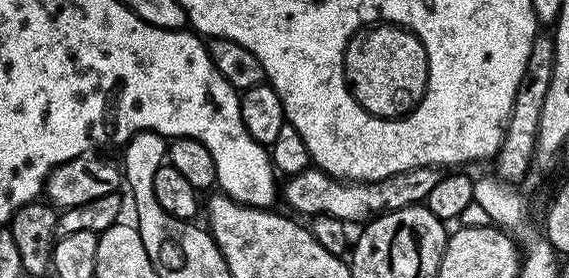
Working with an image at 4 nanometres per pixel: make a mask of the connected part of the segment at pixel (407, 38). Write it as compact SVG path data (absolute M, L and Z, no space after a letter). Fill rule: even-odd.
M370 16L355 20L351 25L353 38L346 41L346 51L343 52L342 69L343 84L347 94L363 104L369 112L387 114L387 116L411 116L415 108L419 108L421 93L431 78L425 74L427 69L427 52L424 51L423 38L420 31L414 31L413 25L398 18L387 19L384 16Z

